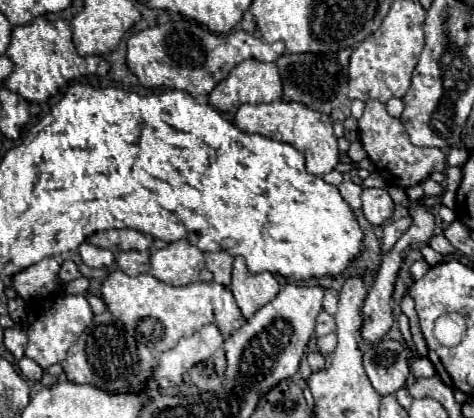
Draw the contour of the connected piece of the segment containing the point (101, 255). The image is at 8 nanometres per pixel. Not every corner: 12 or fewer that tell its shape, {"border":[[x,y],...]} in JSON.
{"border":[[82,243],[78,253],[88,267],[110,267],[114,255],[92,243]]}

